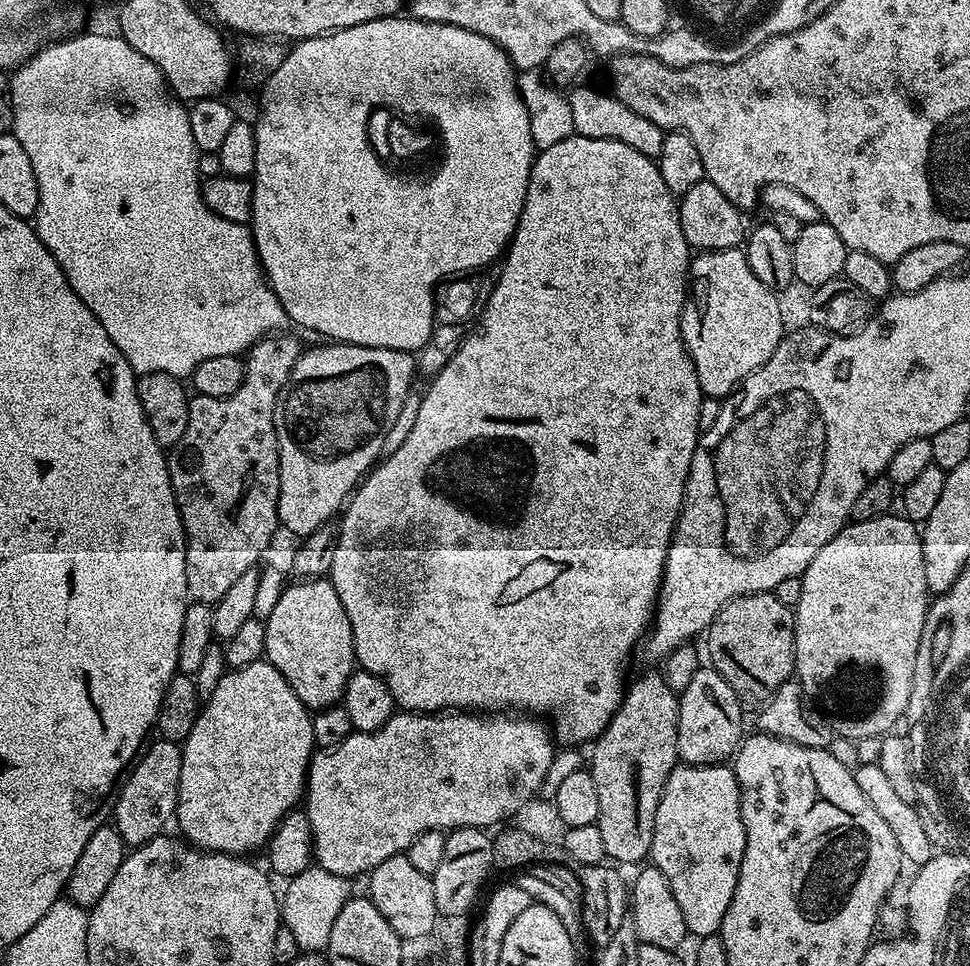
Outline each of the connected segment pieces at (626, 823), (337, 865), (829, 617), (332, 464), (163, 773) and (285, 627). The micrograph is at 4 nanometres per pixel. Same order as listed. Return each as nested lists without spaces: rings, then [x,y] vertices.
[[[663,671],[646,672],[636,681],[627,685],[624,700],[610,718],[610,722],[591,745],[590,771],[594,787],[598,789],[598,818],[596,825],[602,830],[602,843],[606,845],[606,857],[617,865],[639,865],[640,859],[647,857],[652,850],[654,838],[654,814],[666,786],[666,778],[678,763],[678,714],[680,698],[670,686]]]
[[[400,710],[393,714],[390,719],[388,719],[386,726],[382,726],[378,730],[374,730],[373,732],[357,732],[353,730],[348,737],[346,737],[346,739],[340,744],[337,744],[336,747],[317,751],[315,755],[313,755],[311,762],[308,763],[308,782],[306,785],[306,804],[308,800],[308,805],[306,805],[306,811],[308,813],[308,817],[310,818],[310,826],[312,827],[312,851],[314,853],[315,863],[319,865],[319,867],[325,868],[326,871],[330,871],[334,875],[345,878],[353,878],[352,876],[360,875],[360,877],[363,877],[365,874],[373,872],[373,870],[382,862],[386,862],[386,858],[407,853],[410,842],[414,842],[414,838],[418,838],[418,834],[422,834],[423,832],[429,832],[435,828],[441,830],[451,830],[453,828],[482,828],[488,830],[491,829],[491,824],[497,823],[496,825],[499,825],[501,822],[504,822],[499,822],[499,820],[504,820],[507,818],[507,816],[510,816],[510,818],[515,817],[520,809],[531,803],[537,793],[543,789],[544,779],[547,776],[547,771],[550,770],[552,757],[554,755],[554,747],[552,748],[552,744],[554,745],[554,736],[550,731],[549,725],[545,723],[543,719],[533,718],[528,714],[461,714],[456,710],[448,710],[443,714],[429,714],[426,712],[405,712]]]
[[[889,514],[878,518],[870,518],[869,520],[857,520],[845,524],[833,540],[826,542],[826,546],[822,546],[822,550],[818,550],[818,554],[814,554],[810,566],[804,572],[802,577],[802,598],[798,598],[794,609],[796,618],[796,671],[794,676],[795,679],[800,681],[800,685],[804,687],[805,693],[811,694],[818,690],[822,686],[822,682],[827,681],[832,673],[832,668],[836,668],[836,664],[844,664],[844,660],[860,660],[860,664],[873,664],[875,668],[880,668],[880,672],[884,676],[884,700],[880,703],[880,708],[876,708],[876,712],[872,712],[872,716],[868,716],[868,720],[860,719],[857,724],[843,724],[842,722],[835,724],[834,732],[837,737],[858,741],[862,738],[874,738],[875,736],[884,736],[891,733],[895,729],[896,723],[905,719],[906,713],[904,711],[907,710],[908,703],[914,700],[912,686],[914,666],[918,658],[918,646],[922,638],[924,619],[928,613],[930,603],[930,593],[926,586],[926,562],[922,558],[923,545],[921,529],[903,515]]]
[[[320,342],[317,348],[301,351],[298,362],[290,374],[284,389],[276,400],[276,413],[274,414],[274,426],[278,438],[278,454],[280,455],[280,493],[278,494],[278,518],[279,527],[288,532],[293,532],[299,538],[307,538],[318,529],[329,523],[328,519],[345,507],[346,501],[351,497],[354,489],[360,481],[368,475],[370,469],[377,463],[382,454],[382,440],[394,422],[398,412],[402,409],[403,400],[406,399],[413,387],[412,375],[417,375],[417,357],[411,352],[399,352],[389,348],[371,348],[361,344],[342,344],[339,342]]]
[[[161,738],[153,739],[143,749],[139,759],[131,765],[127,773],[128,781],[126,781],[126,776],[123,783],[119,785],[114,805],[114,827],[118,830],[125,845],[135,846],[150,842],[161,835],[167,829],[164,827],[175,817],[178,782],[182,774],[180,750],[179,743]]]
[[[304,578],[296,583],[300,584],[285,587],[270,618],[264,621],[264,654],[308,709],[331,708],[343,701],[348,680],[357,667],[350,618],[346,618],[342,598],[338,598],[331,579]]]

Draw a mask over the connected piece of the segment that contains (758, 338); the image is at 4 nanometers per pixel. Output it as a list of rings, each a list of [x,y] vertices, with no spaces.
[[[727,248],[717,252],[700,252],[691,257],[690,279],[680,319],[680,337],[694,362],[700,390],[705,397],[727,397],[733,389],[744,383],[748,375],[757,372],[768,361],[785,335],[776,292],[758,282],[743,250]]]

